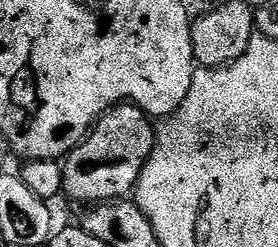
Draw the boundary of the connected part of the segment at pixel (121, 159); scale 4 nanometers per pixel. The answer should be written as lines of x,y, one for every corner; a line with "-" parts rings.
130,103
114,105
108,113
104,113
91,127
90,133
71,150
69,156
62,162
63,193
75,201
84,201
84,206
97,205
101,201
123,199
134,190
151,158
155,146
155,129
147,114
142,113
137,106

